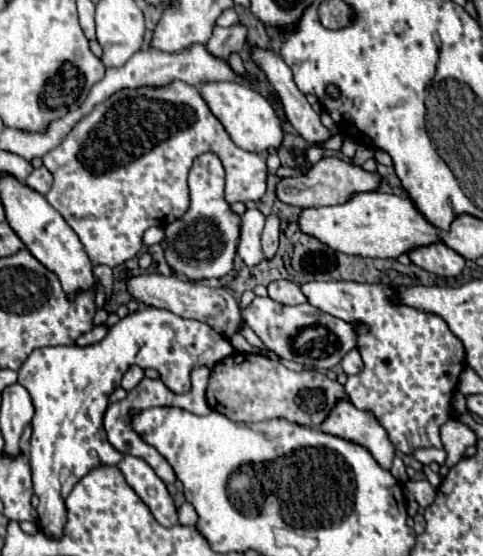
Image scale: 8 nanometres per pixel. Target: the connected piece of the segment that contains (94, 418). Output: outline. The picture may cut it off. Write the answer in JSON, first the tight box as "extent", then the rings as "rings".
{"extent":[18,307,234,539],"rings":[[[146,307],[120,319],[100,343],[86,347],[58,345],[32,351],[32,355],[18,369],[18,383],[28,389],[36,409],[30,423],[30,465],[34,493],[40,499],[36,509],[40,531],[52,539],[62,537],[68,521],[66,497],[86,473],[102,465],[114,465],[120,469],[126,483],[146,503],[160,525],[172,527],[178,523],[178,513],[164,481],[146,461],[140,461],[138,457],[126,461],[124,455],[108,443],[102,421],[108,407],[108,397],[116,387],[120,387],[120,379],[130,365],[138,365],[140,369],[156,369],[162,375],[160,379],[164,385],[168,385],[174,393],[186,393],[190,389],[192,369],[214,367],[218,361],[234,353],[234,347],[226,337],[212,333],[212,327],[206,323],[182,319],[164,309]]]}

